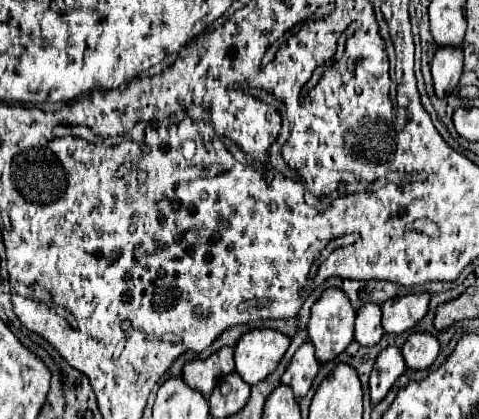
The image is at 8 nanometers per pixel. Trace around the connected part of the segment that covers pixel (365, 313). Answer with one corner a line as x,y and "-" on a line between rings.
366,304
356,312
356,332
354,338
362,346
374,346
380,342
384,330
380,324
382,312
378,304

